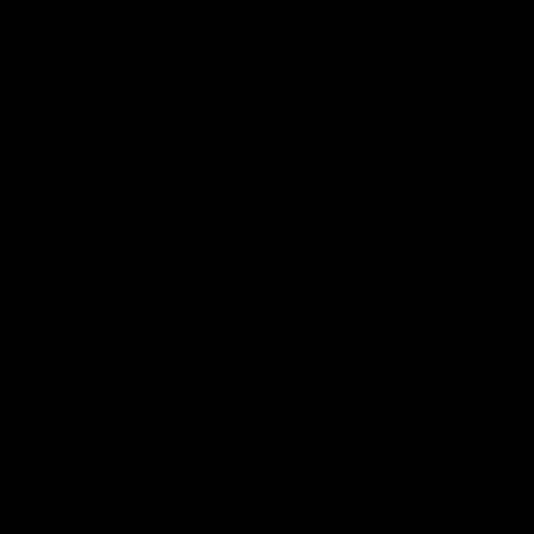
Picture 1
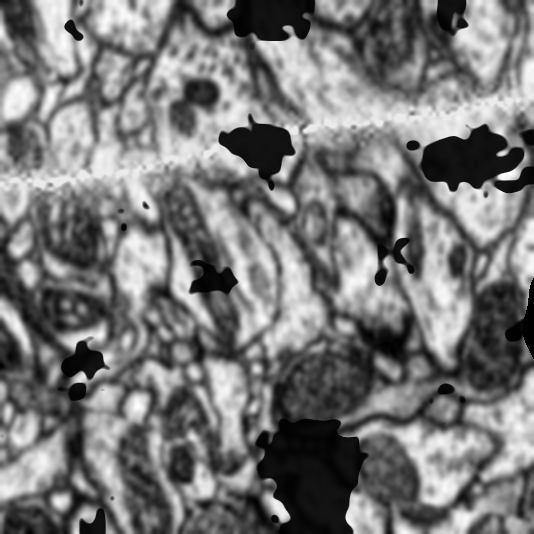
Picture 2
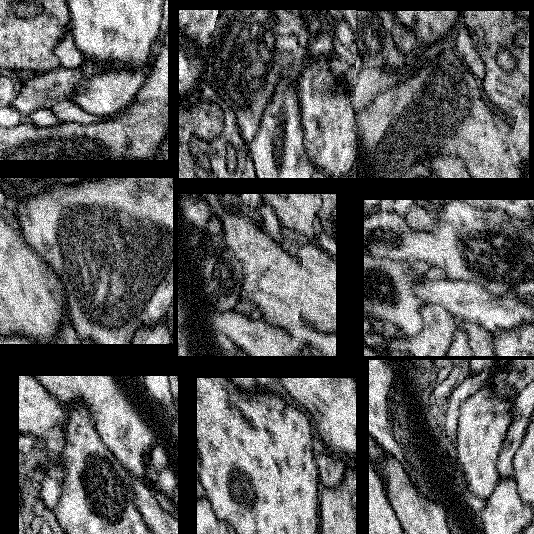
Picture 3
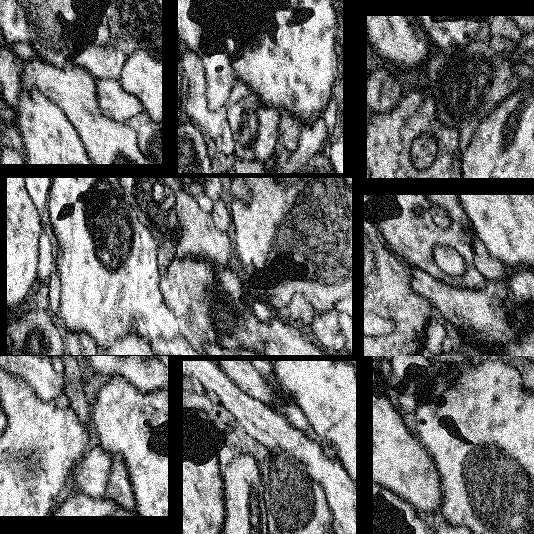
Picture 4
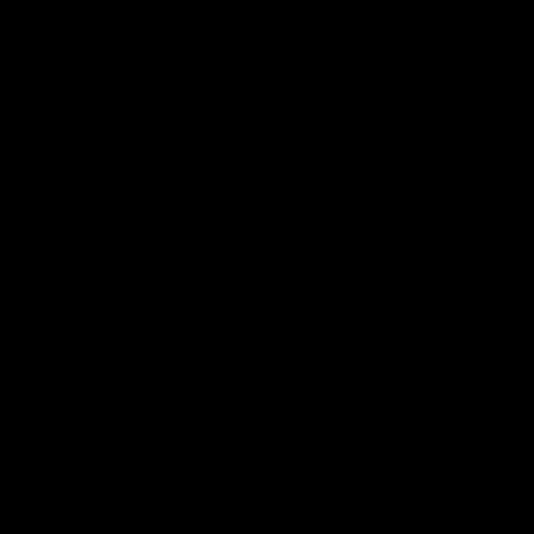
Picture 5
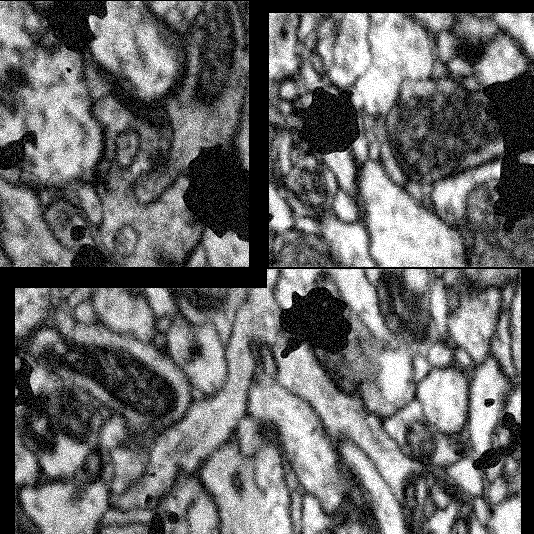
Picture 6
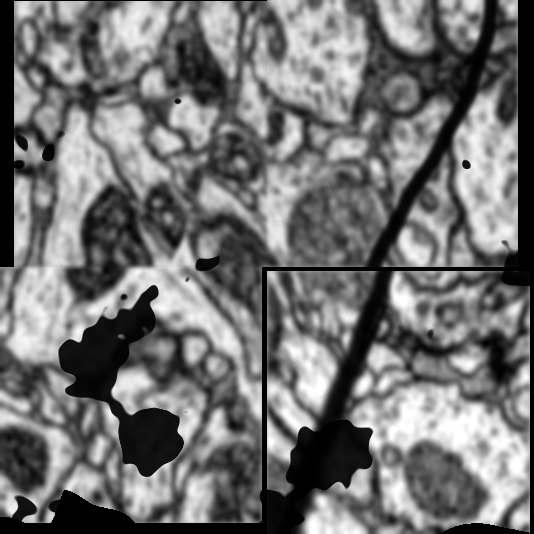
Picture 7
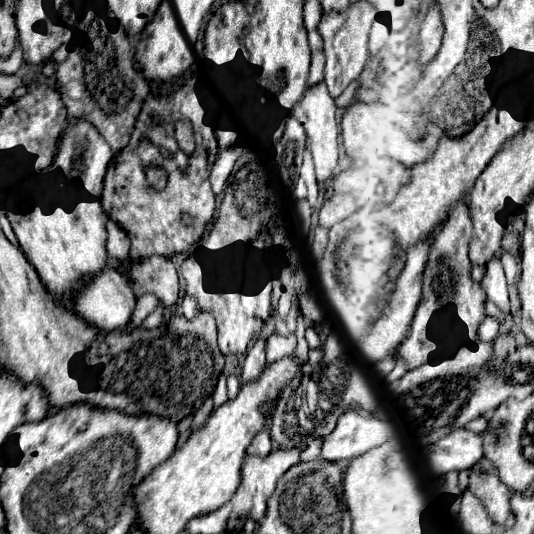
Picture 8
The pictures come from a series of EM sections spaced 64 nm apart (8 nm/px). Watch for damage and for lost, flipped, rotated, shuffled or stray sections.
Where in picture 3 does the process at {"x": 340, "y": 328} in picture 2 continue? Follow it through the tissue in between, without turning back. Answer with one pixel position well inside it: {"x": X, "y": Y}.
{"x": 62, "y": 107}

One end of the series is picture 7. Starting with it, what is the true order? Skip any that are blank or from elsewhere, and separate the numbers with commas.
7, 4, 3, 8, 6, 2

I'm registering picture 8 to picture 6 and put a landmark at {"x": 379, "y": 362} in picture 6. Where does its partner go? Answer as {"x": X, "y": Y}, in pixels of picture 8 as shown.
{"x": 427, "y": 115}

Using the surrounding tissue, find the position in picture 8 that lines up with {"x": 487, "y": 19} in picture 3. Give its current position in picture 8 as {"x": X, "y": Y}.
{"x": 196, "y": 137}

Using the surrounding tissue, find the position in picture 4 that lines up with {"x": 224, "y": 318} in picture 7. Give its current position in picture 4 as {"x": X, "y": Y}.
{"x": 179, "y": 345}

